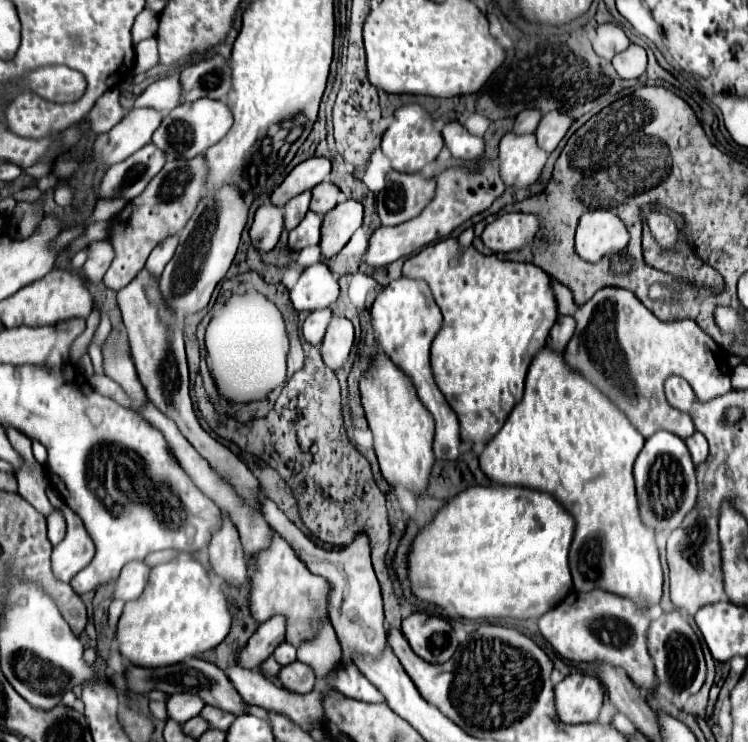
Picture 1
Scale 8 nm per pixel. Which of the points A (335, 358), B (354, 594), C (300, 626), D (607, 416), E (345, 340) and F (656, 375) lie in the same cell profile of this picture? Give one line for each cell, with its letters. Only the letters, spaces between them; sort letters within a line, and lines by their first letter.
A E
B
C
D
F

